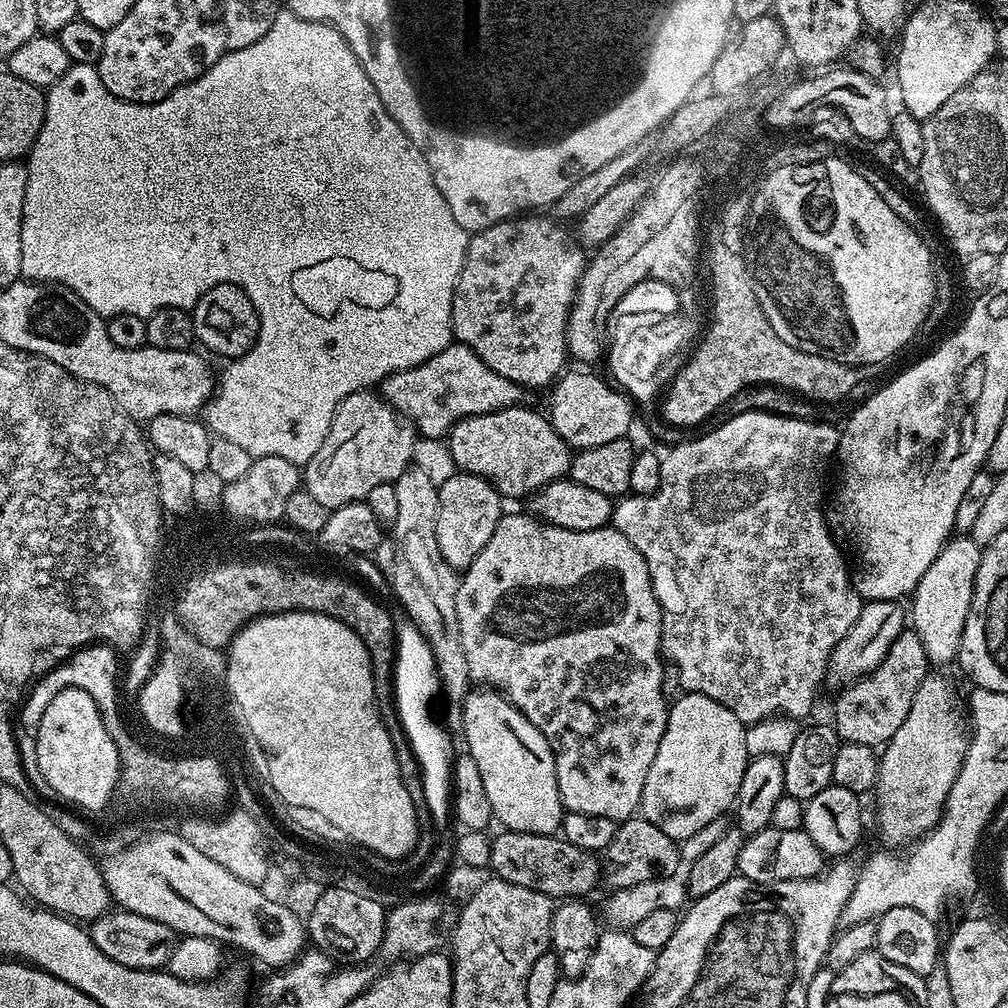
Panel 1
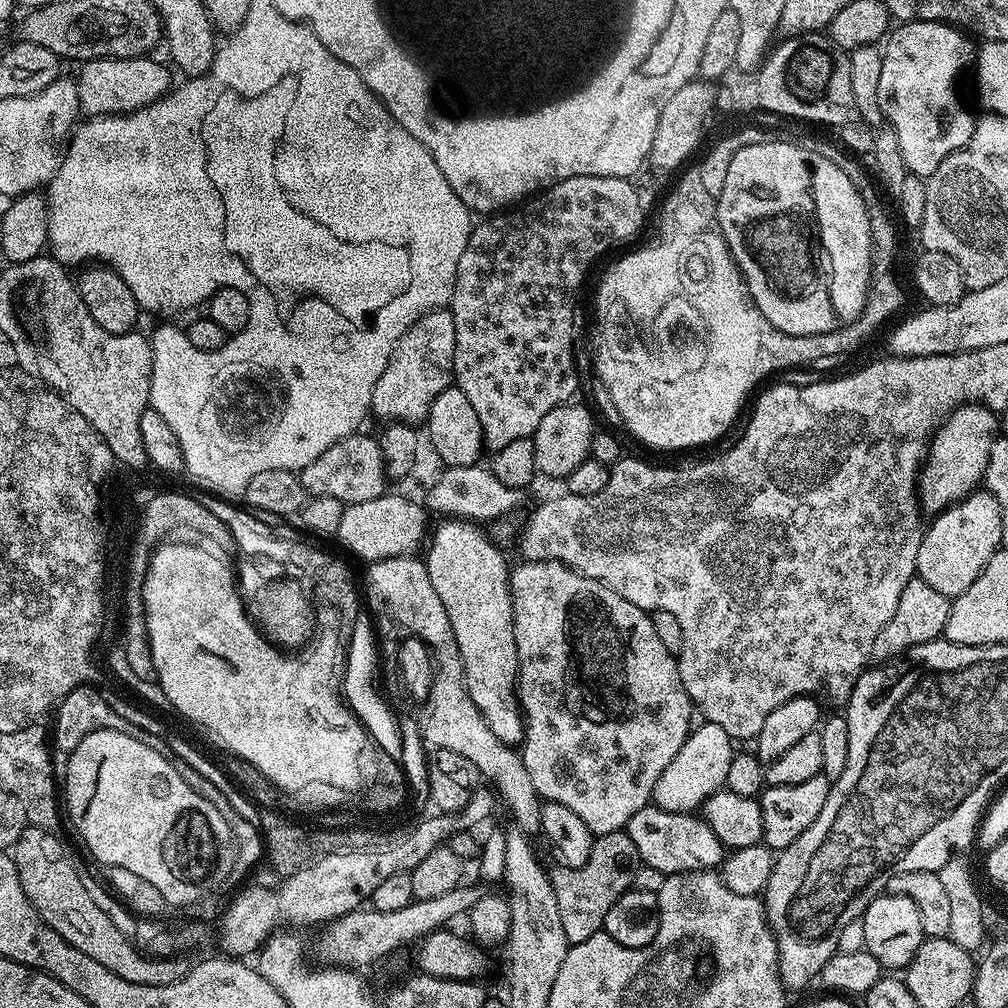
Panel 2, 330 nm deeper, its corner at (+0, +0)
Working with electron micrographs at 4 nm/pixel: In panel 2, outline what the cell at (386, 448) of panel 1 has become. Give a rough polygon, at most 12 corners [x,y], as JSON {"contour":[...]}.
{"contour":[[428,312],[394,346],[373,417],[427,421],[453,387],[454,318]]}

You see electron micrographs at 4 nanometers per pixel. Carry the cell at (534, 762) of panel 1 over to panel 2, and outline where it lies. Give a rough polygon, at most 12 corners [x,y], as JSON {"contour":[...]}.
{"contour":[[459,518],[427,545],[464,685],[494,738],[523,745],[501,545]]}

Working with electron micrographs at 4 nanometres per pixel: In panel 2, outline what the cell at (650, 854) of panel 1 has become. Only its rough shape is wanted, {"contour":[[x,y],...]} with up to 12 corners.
{"contour":[[627,831],[593,839],[586,866],[551,869],[569,945],[603,929],[633,887]]}

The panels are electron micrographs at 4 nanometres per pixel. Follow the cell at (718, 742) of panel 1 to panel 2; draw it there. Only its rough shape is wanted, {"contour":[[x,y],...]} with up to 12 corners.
{"contour":[[697,723],[652,791],[695,813],[724,788],[733,738]]}

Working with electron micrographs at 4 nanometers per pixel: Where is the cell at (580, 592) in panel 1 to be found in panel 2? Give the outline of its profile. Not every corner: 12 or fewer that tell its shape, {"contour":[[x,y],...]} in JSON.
{"contour":[[511,569],[522,755],[593,837],[693,727],[652,618]]}

